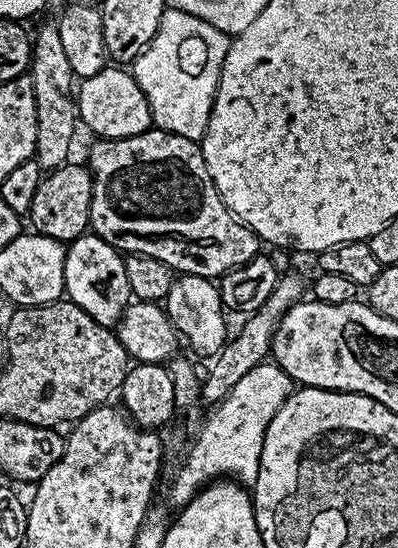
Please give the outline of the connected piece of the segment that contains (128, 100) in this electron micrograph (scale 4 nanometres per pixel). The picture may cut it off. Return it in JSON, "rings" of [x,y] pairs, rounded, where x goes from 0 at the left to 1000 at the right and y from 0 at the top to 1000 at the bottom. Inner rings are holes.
{"rings":[[[266,122],[246,130],[246,137],[209,142],[198,150],[188,179],[209,234],[214,228],[226,241],[244,243],[244,252],[294,257],[309,250],[357,246],[384,234],[382,204],[367,188],[367,173],[319,124]]]}

